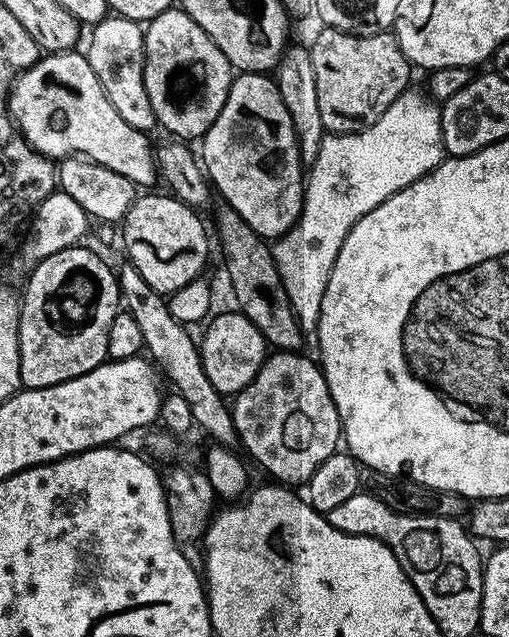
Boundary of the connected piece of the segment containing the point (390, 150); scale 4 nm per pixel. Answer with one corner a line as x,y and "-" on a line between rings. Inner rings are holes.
407,92
401,94
400,97
392,103
370,126
366,126
357,134
332,134
327,133
320,144
320,156
316,156
313,166
309,167
308,177
304,182
304,197
302,200
302,210
298,213
298,220
294,223
293,228
288,233
282,235
273,243
274,259
278,265
278,271
282,274
282,283
290,297
290,303
294,309
294,314
298,318
303,331
317,331
318,321
320,320
320,304
324,300
324,288
328,288
328,280
332,276
332,264
336,260
336,256
340,256
340,248
344,244
344,240
348,236
348,232
356,224
356,220
360,220
368,212
372,212
372,208
376,208
380,204
384,204
384,200
388,200
396,192
400,192
404,188
408,188
408,184
412,184
416,180
420,180
424,175
436,169
444,160
444,147
442,144
442,112
439,103
434,98
427,96
425,93
413,94

